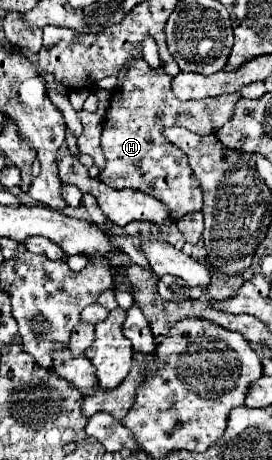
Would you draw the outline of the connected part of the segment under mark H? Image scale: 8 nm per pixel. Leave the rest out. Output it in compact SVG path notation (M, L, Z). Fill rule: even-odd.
M137 55L133 63L129 63L127 77L109 97L101 133L101 147L107 167L101 171L99 179L113 189L137 189L153 195L155 199L169 205L175 219L185 217L185 213L201 211L201 187L189 169L187 157L173 143L165 141L161 129L177 125L199 135L217 133L217 129L221 129L221 125L233 117L233 109L239 99L241 93L235 91L223 93L221 97L181 101L171 91L171 77L161 67L149 67L143 55Z

